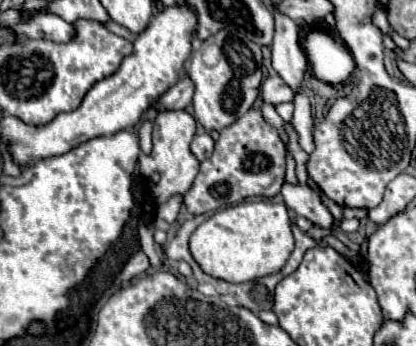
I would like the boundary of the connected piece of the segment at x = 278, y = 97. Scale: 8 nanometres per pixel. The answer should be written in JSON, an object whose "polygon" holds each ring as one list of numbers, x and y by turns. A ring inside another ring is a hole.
{"polygon":[[269,75,261,85,261,97,265,103,279,105,283,101,291,101,293,91,283,83,283,79,279,75]]}

